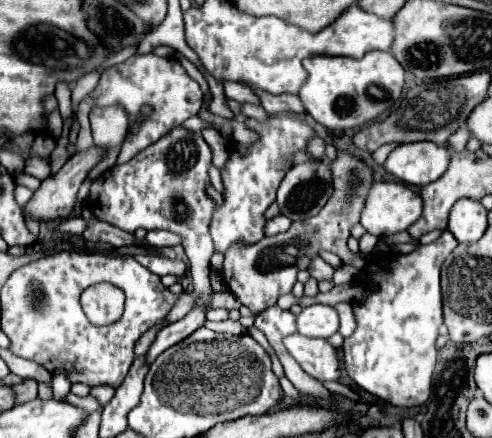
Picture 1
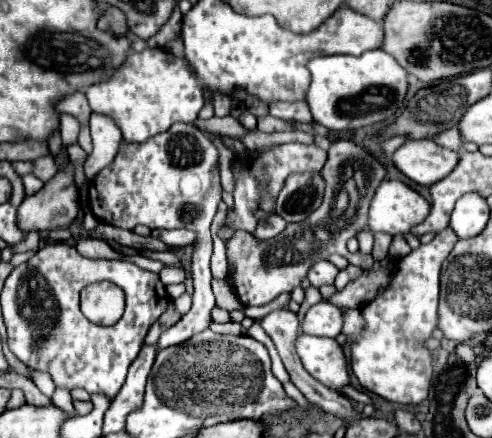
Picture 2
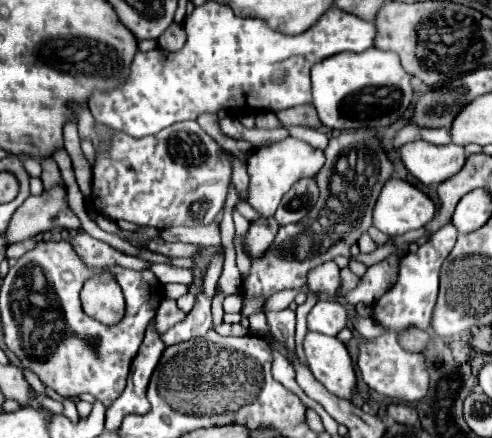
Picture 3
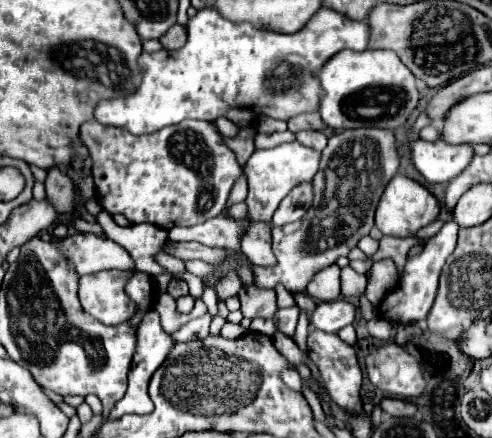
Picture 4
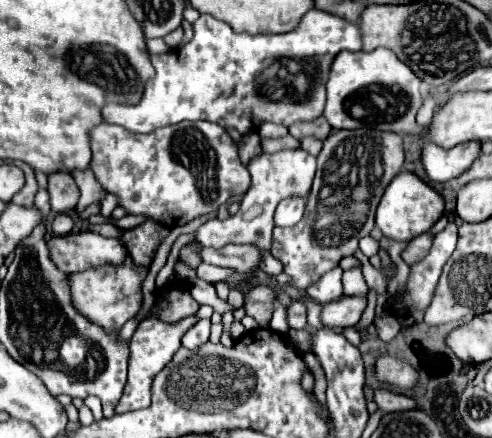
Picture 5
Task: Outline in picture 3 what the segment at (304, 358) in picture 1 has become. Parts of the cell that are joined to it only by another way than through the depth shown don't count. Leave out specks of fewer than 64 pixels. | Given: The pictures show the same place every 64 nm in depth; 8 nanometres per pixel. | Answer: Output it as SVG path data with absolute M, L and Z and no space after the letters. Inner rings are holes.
M308 332L304 350L312 374L338 398L350 400L356 388L356 370L348 348L336 338L320 332Z

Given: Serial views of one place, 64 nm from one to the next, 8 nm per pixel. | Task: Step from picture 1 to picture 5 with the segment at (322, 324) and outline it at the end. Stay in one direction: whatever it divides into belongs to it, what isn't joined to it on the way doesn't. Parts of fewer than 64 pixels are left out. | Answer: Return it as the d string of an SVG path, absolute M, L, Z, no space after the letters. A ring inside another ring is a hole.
M342 296L334 302L324 304L322 322L328 328L354 326L362 318L362 312L366 310L366 306L368 306L366 296Z

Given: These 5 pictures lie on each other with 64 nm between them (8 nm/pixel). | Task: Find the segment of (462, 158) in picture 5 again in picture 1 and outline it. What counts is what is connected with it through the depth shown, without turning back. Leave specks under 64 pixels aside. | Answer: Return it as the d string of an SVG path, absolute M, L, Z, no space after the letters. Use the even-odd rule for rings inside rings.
M434 142L400 144L386 160L384 168L402 182L426 186L438 180L450 164L450 152Z

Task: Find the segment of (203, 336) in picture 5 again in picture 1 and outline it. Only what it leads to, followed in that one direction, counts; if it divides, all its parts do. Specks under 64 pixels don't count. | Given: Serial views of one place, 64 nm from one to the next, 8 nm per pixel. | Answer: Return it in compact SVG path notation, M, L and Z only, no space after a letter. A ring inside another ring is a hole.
M184 126L172 128L158 142L150 144L138 152L126 164L116 164L100 174L90 188L88 208L98 220L118 226L126 232L136 228L146 230L170 230L184 236L184 250L190 260L190 274L194 292L198 294L196 306L178 322L166 326L152 348L148 350L148 362L152 362L160 352L188 338L192 332L204 326L206 306L212 300L210 286L210 256L214 254L214 242L210 238L210 220L214 214L214 200L206 194L206 184L210 182L208 168L212 164L212 150L204 142L200 132L186 130Z

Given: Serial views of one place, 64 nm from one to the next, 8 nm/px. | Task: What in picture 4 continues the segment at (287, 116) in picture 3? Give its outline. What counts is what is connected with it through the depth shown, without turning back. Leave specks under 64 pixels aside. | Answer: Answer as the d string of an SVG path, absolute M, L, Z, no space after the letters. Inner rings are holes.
M314 112L314 114L300 114L300 116L296 116L296 118L292 118L288 122L288 130L292 134L296 134L300 130L320 130L320 132L324 132L326 128L328 126L324 124L324 120L320 118L318 112Z

